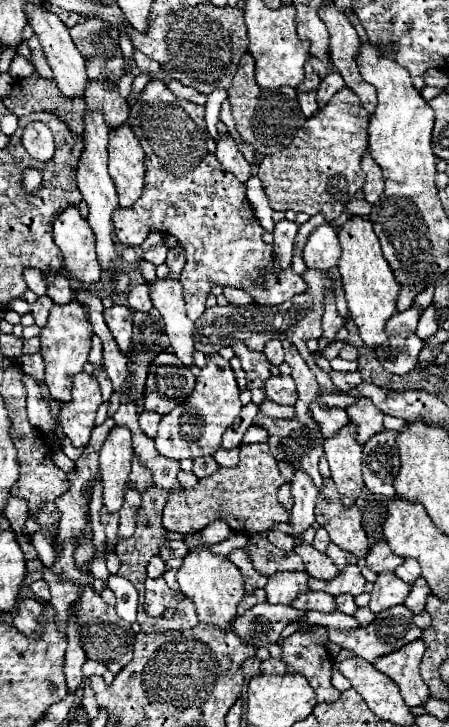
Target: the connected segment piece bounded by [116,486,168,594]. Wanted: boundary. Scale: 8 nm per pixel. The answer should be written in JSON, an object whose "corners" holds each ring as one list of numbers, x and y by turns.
{"corners":[[152,486,148,488,148,492,144,492,142,496,142,506,138,510,138,520,136,520,136,534,130,538,130,540,120,540,118,546,116,546,116,554,120,558,120,570,118,570,118,576,130,580,138,590,140,594,144,592,144,580,146,580,146,566,150,562,152,556,158,554,160,546,166,542,164,540,164,526,162,526,162,508,166,504,166,498,168,498,168,492,164,492,164,488,160,486]]}

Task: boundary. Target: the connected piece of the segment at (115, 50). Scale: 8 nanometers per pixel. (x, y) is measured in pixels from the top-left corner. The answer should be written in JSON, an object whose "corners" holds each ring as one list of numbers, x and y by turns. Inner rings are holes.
{"corners":[[84,20,70,28,70,36,86,60,86,74,90,80,106,78,110,86,124,74,126,64,118,46,118,30,104,20]]}

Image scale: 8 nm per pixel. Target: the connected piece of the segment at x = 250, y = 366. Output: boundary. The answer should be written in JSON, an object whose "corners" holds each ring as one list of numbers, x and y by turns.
{"corners":[[236,342,232,348,234,348,238,360,242,362,242,370,246,372,248,390,252,392,252,402,260,406,266,400,264,380,268,380,268,376,270,376,270,362,266,360,266,356,262,352,252,352,242,342]]}

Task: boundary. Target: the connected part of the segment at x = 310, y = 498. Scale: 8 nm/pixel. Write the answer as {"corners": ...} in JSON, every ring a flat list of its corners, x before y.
{"corners":[[296,470,290,480,290,492,294,498,294,508,290,510,290,528,298,536,314,522,314,504,318,498,318,488,312,484,312,478,306,472]]}

